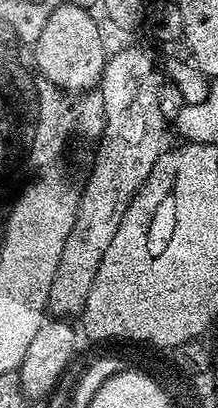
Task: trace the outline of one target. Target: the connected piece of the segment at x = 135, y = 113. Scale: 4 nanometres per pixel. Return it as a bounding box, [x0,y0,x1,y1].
[48,45,167,317]

